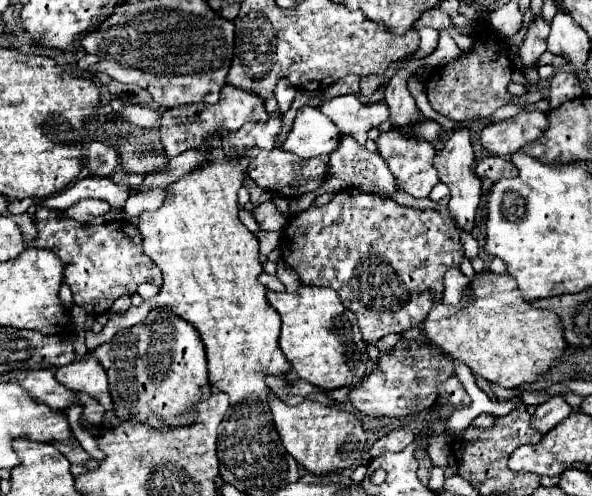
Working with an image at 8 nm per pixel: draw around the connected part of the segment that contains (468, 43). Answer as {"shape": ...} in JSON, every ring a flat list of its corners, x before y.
{"shape":[[448,28,448,34,454,38,454,42,458,44,458,48,460,50,468,50,468,48,472,48,474,46,474,38,470,38,470,36,464,36,464,34,460,34,456,28]]}

